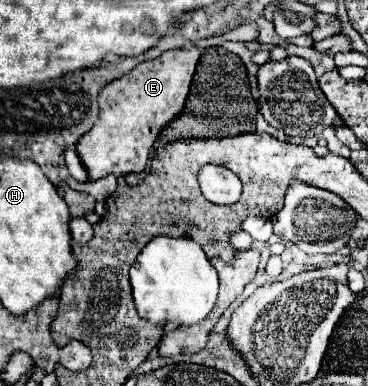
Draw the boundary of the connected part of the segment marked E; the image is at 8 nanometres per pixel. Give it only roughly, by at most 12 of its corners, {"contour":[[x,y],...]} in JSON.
{"contour":[[168,50],[100,90],[76,144],[88,182],[142,172],[200,54]]}

